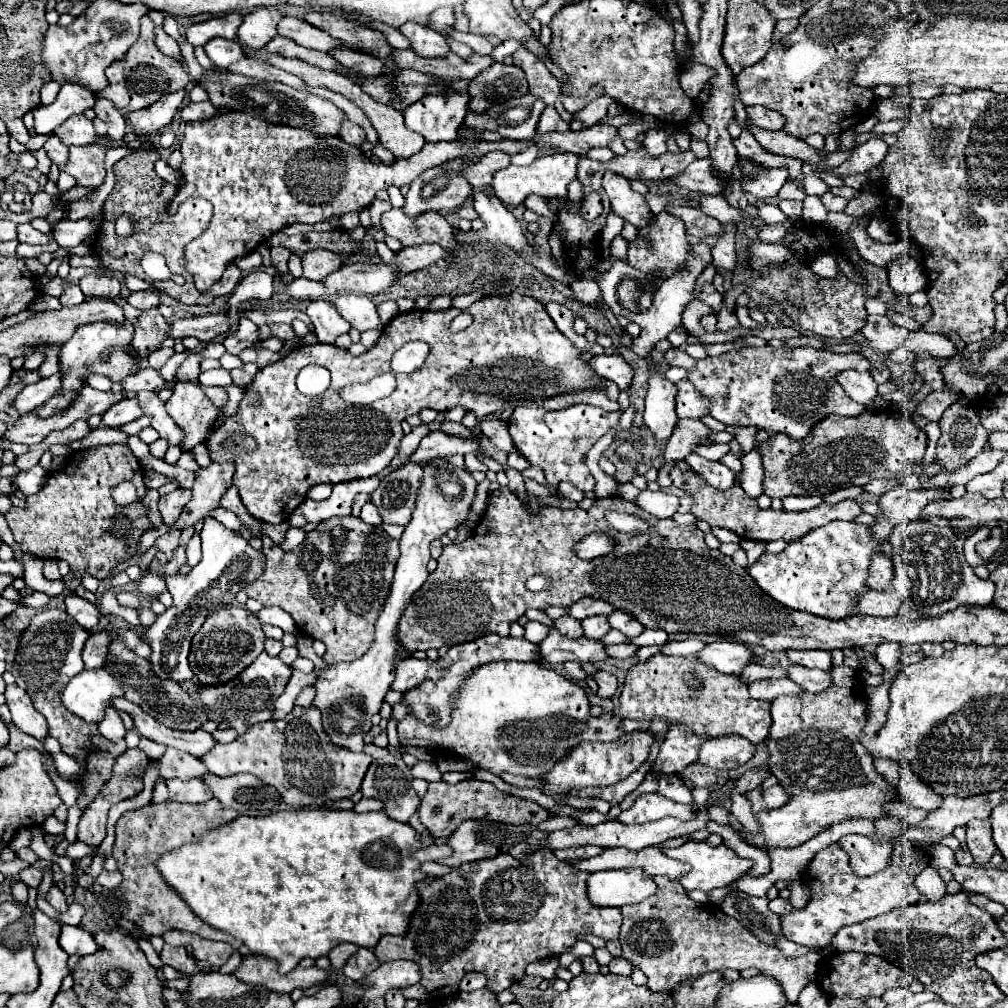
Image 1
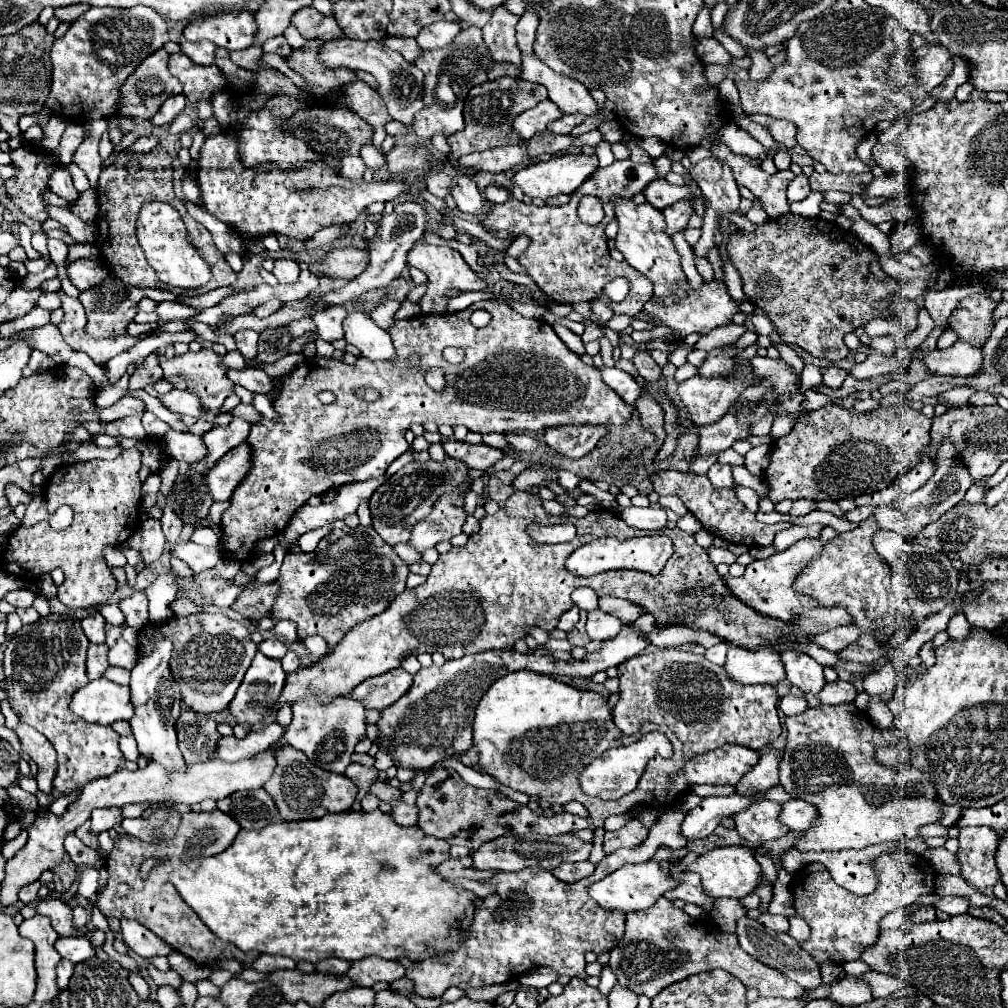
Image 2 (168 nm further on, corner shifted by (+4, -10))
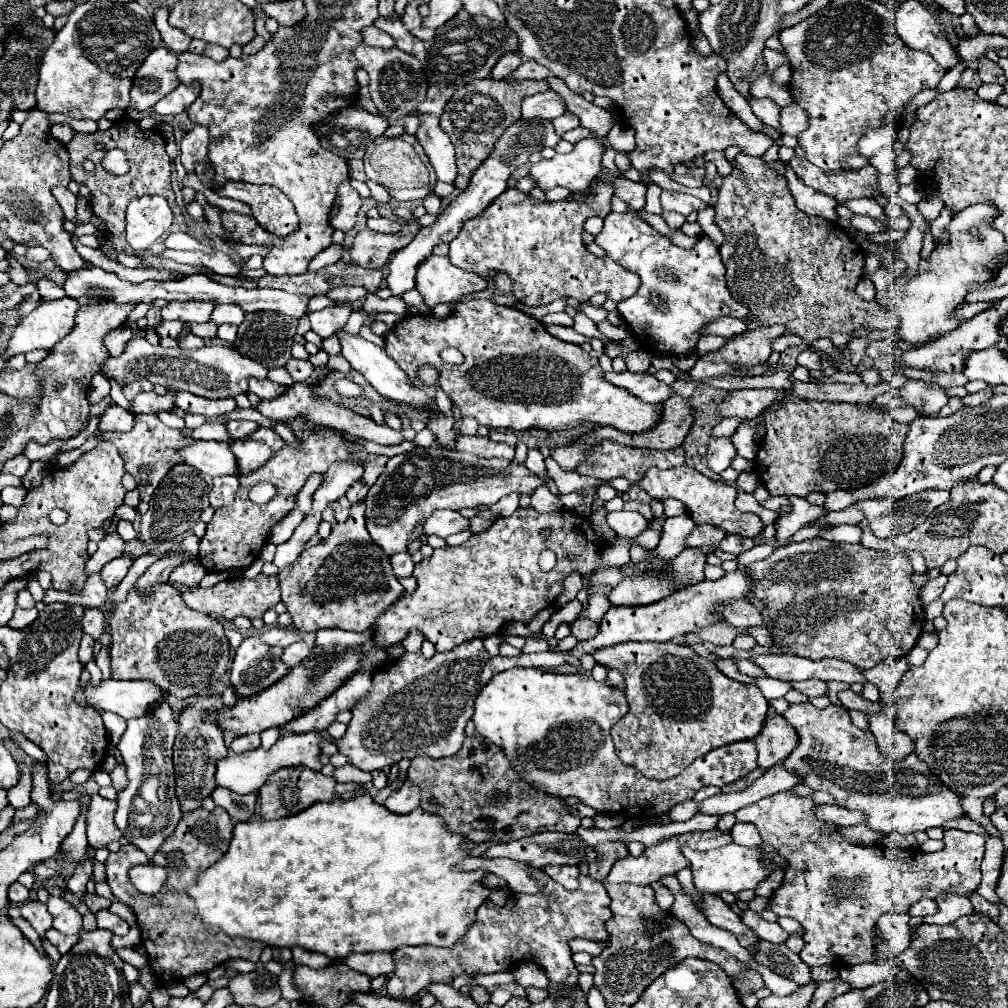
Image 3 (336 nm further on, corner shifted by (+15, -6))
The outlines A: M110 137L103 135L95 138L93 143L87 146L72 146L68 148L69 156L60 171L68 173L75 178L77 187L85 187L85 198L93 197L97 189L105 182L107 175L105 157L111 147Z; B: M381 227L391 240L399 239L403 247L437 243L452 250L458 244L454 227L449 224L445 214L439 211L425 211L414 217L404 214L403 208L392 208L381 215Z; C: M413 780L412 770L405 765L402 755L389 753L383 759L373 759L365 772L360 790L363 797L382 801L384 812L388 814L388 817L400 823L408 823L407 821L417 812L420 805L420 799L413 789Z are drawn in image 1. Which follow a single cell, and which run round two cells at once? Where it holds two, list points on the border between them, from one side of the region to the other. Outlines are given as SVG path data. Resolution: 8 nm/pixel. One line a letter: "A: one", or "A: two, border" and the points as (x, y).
A: one
B: one
C: one

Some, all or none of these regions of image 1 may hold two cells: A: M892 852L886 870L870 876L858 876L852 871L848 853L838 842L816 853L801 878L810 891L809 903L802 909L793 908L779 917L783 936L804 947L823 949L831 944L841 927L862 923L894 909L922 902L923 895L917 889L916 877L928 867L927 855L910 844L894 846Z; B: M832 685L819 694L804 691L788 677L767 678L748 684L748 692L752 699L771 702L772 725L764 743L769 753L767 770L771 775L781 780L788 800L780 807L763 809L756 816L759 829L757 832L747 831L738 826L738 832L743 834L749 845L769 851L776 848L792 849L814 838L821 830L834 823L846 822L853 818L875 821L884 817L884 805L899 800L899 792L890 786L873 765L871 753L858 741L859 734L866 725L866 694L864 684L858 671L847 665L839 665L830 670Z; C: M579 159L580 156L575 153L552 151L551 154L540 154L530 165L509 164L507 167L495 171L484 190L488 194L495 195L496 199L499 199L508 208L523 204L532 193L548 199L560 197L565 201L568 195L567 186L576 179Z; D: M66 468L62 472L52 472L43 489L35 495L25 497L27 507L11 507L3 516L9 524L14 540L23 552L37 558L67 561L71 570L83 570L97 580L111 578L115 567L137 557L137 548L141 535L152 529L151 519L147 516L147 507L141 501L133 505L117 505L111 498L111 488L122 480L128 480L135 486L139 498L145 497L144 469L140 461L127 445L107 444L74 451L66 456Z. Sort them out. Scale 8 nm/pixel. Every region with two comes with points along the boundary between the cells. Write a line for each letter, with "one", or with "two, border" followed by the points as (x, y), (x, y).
A: one
B: two, border (803, 690), (797, 693), (779, 694), (771, 702)
C: one
D: one

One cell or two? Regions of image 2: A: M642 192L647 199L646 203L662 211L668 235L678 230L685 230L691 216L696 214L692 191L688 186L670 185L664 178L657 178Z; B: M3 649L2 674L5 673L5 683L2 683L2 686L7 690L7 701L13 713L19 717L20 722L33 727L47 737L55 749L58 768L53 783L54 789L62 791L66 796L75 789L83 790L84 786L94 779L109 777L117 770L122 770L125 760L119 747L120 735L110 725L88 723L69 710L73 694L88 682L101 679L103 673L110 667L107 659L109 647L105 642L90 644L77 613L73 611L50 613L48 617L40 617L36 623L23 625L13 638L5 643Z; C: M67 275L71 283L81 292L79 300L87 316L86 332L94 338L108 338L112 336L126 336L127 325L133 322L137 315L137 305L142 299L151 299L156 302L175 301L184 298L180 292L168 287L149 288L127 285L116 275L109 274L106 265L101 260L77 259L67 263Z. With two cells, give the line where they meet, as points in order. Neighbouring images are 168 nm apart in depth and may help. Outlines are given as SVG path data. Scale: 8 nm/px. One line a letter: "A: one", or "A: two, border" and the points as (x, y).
A: two, border (691, 197), (687, 196), (684, 199), (677, 200), (662, 211)
B: two, border (89, 643), (85, 656), (85, 671), (90, 680)
C: two, border (110, 274), (100, 283), (81, 292)

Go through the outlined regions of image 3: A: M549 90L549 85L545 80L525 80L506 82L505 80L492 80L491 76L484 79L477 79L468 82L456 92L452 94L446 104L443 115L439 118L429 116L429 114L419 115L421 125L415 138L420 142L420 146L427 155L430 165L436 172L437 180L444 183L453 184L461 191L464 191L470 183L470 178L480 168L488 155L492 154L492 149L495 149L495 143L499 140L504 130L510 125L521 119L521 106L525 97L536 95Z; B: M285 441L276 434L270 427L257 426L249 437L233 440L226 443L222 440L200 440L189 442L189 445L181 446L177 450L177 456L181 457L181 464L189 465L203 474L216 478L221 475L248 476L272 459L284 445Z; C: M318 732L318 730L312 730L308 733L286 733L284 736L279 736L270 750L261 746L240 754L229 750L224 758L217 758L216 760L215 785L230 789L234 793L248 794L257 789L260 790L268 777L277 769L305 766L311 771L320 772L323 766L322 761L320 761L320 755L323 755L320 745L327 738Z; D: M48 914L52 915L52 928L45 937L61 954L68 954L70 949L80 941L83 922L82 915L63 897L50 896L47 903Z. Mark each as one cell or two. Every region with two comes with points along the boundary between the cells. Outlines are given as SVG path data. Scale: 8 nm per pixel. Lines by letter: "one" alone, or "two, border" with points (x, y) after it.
A: two, border (439, 118), (439, 126), (450, 139), (451, 145), (454, 148), (456, 175), (453, 184)
B: two, border (229, 443), (228, 447), (235, 460), (237, 474)
C: one
D: two, border (52, 928), (56, 928), (64, 934), (78, 934)

